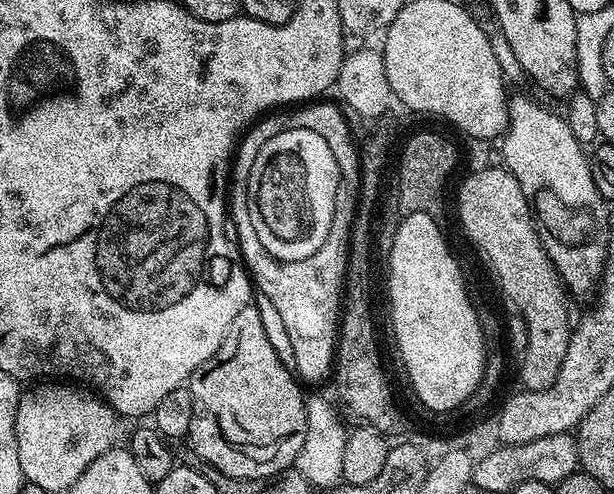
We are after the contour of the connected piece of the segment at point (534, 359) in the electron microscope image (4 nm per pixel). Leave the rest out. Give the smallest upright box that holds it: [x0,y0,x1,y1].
[456,172,571,392]

